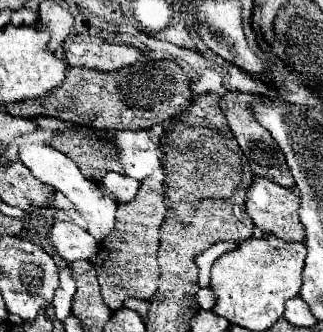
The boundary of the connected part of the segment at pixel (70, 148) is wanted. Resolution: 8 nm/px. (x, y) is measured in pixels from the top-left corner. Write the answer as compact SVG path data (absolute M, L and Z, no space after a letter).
M70 125L64 131L56 131L50 145L66 153L80 167L84 177L94 183L100 183L110 171L126 175L118 159L118 149L112 143L112 135L106 131L96 131L86 125Z

